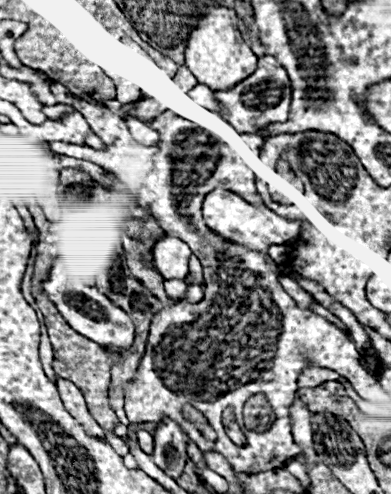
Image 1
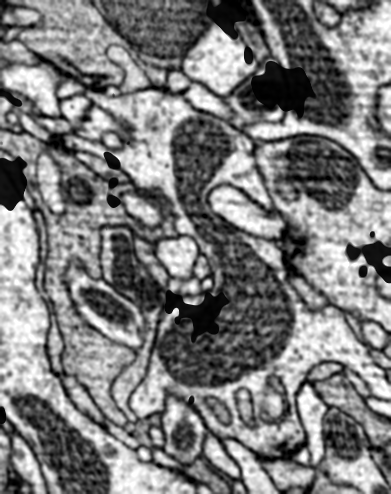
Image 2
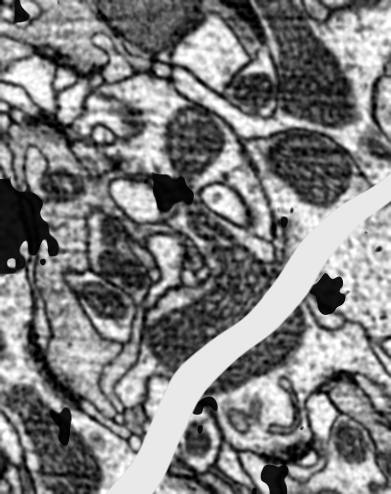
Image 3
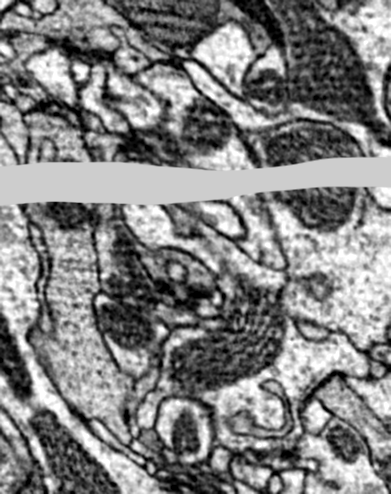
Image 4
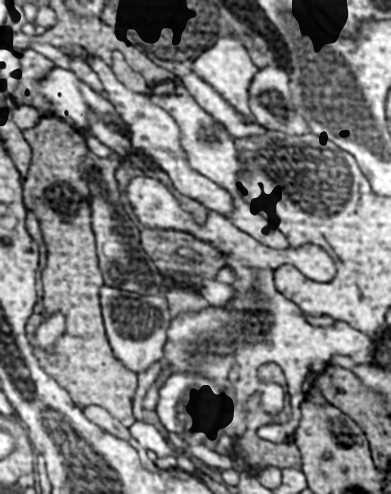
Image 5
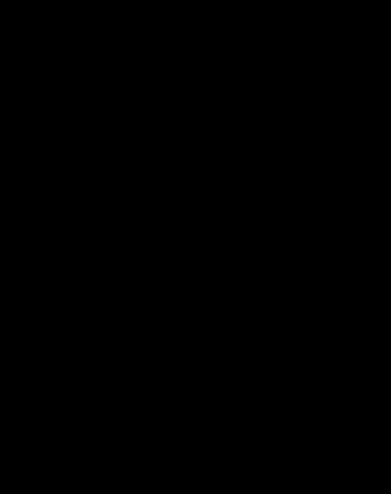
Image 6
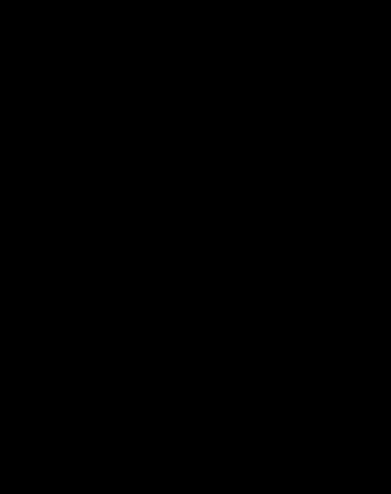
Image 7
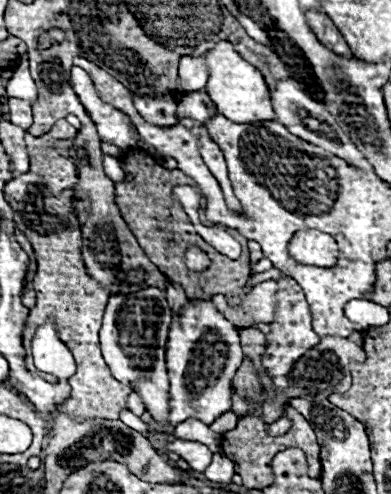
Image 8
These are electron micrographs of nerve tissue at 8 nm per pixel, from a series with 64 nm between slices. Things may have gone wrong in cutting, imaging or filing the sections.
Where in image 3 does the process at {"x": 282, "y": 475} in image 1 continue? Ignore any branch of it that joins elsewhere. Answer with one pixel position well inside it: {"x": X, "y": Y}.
{"x": 350, "y": 469}

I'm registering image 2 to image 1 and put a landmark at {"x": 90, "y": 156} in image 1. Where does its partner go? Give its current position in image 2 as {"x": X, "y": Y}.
{"x": 97, "y": 148}

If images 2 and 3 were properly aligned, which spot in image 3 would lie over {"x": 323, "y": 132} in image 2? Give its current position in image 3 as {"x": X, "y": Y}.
{"x": 316, "y": 126}

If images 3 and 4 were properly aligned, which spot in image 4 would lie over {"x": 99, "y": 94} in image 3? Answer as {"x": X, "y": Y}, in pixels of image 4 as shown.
{"x": 112, "y": 84}

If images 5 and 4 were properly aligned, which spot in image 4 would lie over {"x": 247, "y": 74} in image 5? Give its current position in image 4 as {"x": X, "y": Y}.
{"x": 247, "y": 63}

